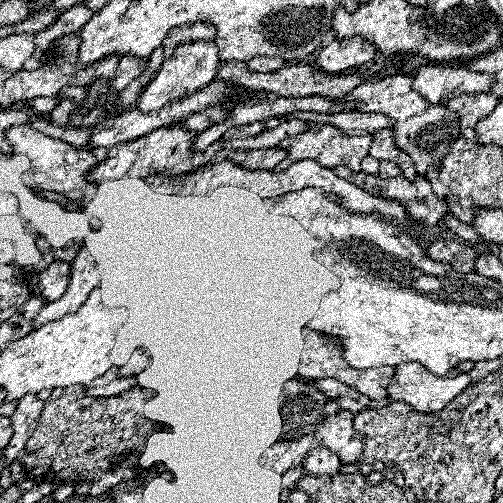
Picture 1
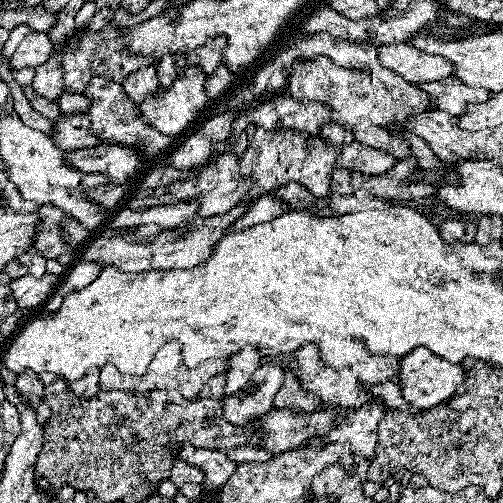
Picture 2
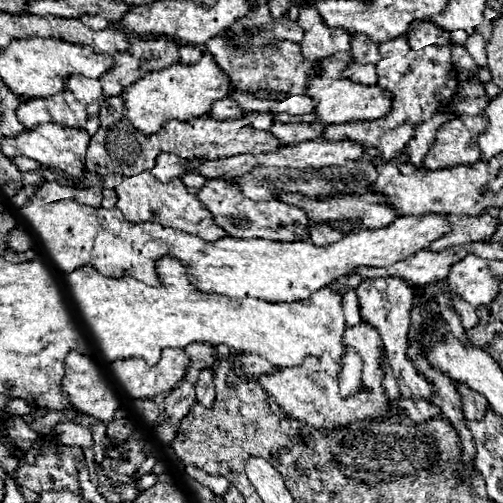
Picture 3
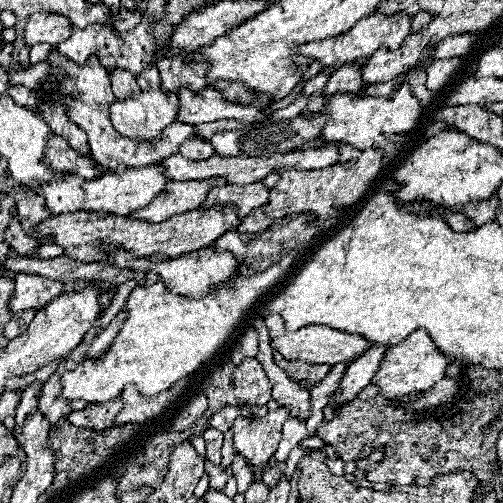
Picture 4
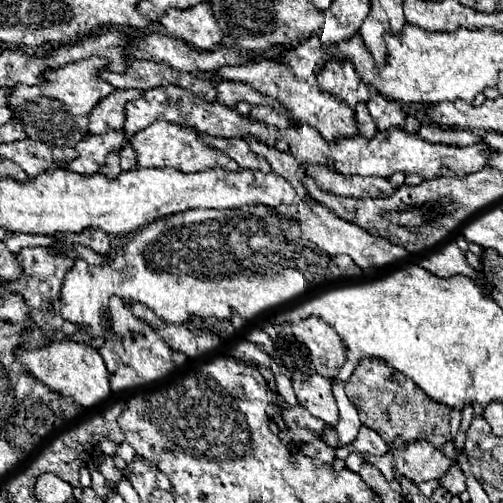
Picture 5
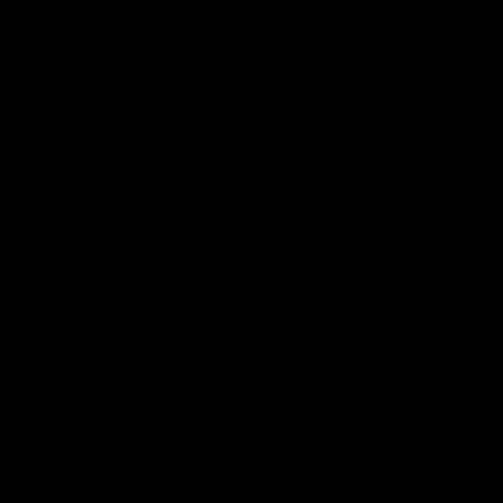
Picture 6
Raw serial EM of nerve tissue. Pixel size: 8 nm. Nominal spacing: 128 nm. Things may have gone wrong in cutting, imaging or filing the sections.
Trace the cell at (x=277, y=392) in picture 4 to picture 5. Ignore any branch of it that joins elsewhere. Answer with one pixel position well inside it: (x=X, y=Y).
(x=141, y=475)

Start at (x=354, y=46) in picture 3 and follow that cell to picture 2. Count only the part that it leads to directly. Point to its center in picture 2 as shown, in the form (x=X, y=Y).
(x=167, y=71)

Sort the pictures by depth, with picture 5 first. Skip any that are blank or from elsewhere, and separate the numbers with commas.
5, 1, 2, 4, 3

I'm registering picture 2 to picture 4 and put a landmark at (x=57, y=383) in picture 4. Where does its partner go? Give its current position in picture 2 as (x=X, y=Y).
(x=38, y=355)

